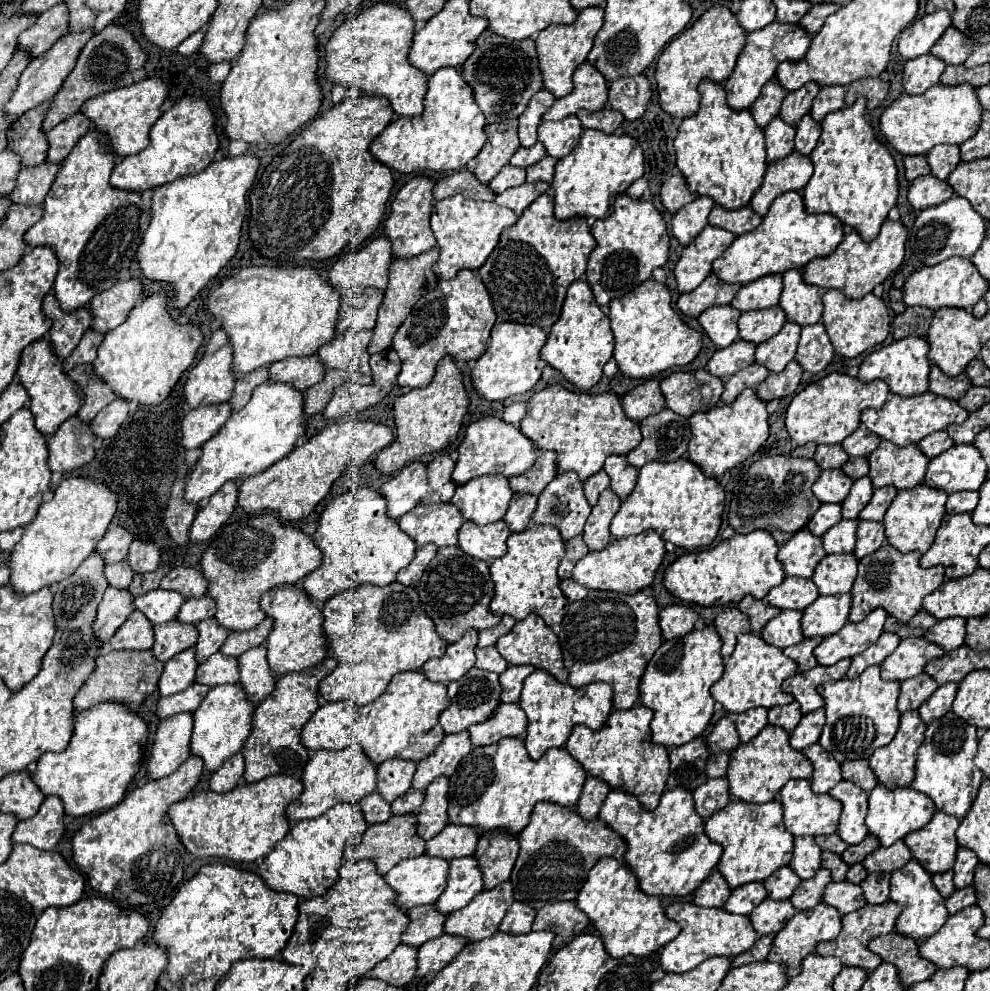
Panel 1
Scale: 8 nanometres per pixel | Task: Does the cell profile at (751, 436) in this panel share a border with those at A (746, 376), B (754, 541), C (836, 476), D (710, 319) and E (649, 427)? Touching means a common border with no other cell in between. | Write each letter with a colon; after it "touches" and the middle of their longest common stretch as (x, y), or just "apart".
A: touches (737, 396)
B: apart
C: apart
D: apart
E: touches (690, 437)

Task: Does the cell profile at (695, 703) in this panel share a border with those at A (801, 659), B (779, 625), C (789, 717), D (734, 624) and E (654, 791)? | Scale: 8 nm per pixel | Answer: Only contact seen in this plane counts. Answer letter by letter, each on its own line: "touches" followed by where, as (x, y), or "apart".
A: apart
B: apart
C: apart
D: touches (721, 641)
E: touches (649, 726)

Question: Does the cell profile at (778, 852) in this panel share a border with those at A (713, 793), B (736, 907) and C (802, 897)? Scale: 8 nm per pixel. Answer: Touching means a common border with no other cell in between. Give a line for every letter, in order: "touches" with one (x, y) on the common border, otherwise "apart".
A: touches (719, 810)
B: touches (746, 883)
C: apart

